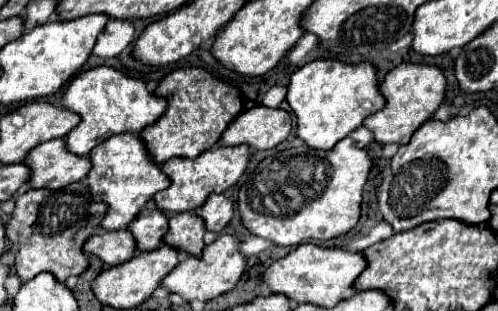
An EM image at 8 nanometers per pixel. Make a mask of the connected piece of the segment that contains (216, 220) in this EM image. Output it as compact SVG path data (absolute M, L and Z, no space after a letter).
M212 194L206 200L206 204L200 206L198 210L194 210L194 212L196 212L196 216L200 214L206 230L220 232L230 222L230 218L234 214L234 204L224 194Z

